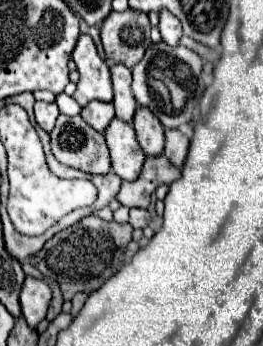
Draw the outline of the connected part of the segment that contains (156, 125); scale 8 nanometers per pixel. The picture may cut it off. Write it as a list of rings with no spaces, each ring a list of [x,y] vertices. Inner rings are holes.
[[[138,107],[134,113],[134,129],[144,155],[160,155],[164,151],[164,127],[154,113]]]

